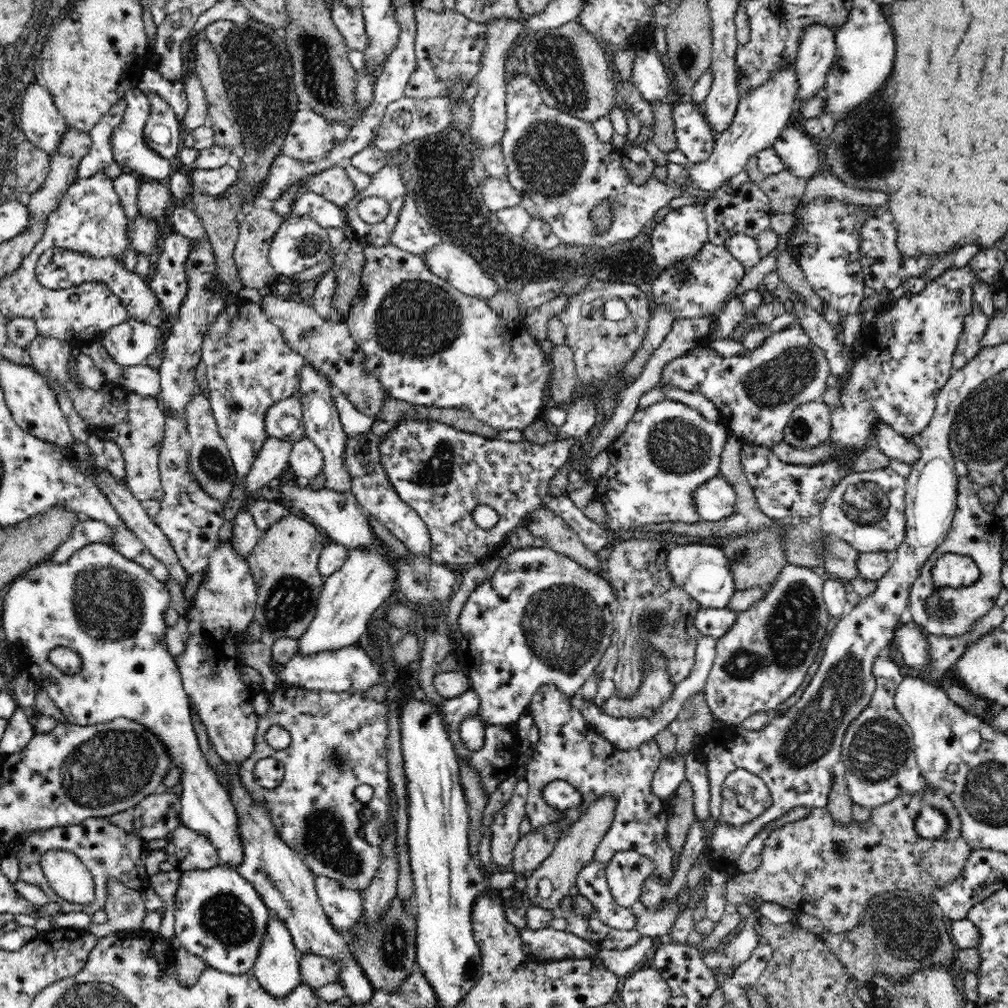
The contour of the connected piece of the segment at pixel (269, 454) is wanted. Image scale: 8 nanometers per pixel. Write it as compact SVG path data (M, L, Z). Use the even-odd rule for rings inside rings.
M268 436L266 442L262 444L248 477L245 479L245 486L242 488L242 493L256 494L258 490L263 490L271 480L278 479L284 468L287 468L289 454L294 442L289 438L280 440L273 436Z

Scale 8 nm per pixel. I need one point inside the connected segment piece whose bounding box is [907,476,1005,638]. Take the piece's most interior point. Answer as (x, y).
(974, 532)

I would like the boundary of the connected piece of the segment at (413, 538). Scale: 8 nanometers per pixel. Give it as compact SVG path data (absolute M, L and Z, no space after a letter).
M371 430L360 432L356 436L346 438L344 446L344 465L351 476L351 490L356 500L362 505L369 516L383 524L398 540L401 540L416 555L428 555L432 550L431 536L426 523L420 515L408 506L394 491L385 468L380 462L379 444L383 438L378 438Z

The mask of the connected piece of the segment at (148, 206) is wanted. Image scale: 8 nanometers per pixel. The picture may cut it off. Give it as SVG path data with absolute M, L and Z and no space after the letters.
M145 180L140 183L138 191L139 214L148 218L160 218L168 202L172 198L169 187L165 182Z

